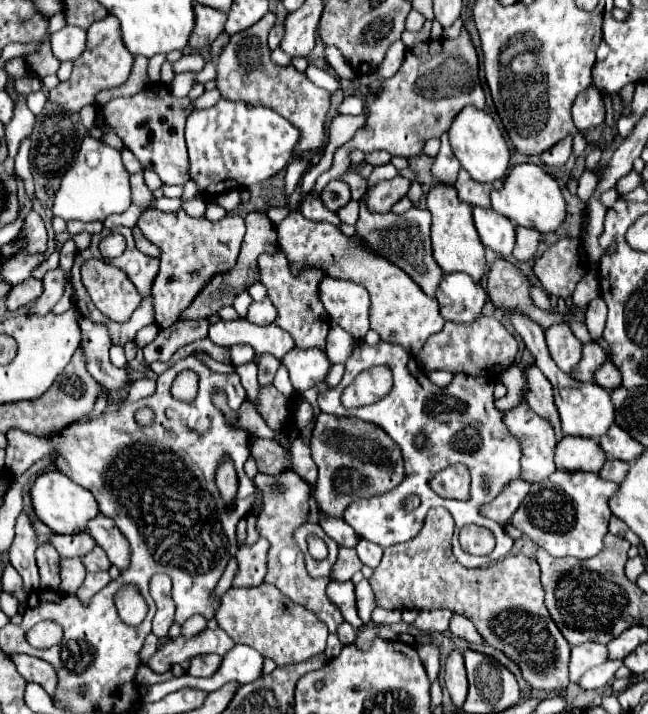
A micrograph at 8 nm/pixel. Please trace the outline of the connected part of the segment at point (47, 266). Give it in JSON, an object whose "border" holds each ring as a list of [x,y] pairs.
{"border":[[[56,247],[56,251],[49,255],[46,262],[41,264],[36,271],[34,271],[34,275],[32,277],[36,277],[36,279],[42,279],[46,271],[53,270],[58,268],[60,260],[60,251],[58,247]]]}

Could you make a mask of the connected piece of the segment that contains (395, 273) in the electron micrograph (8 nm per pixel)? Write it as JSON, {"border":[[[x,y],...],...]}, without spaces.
{"border":[[[290,211],[290,215],[276,227],[280,249],[290,257],[294,271],[306,263],[318,265],[326,269],[336,279],[348,279],[358,285],[364,285],[370,293],[370,327],[380,335],[382,341],[402,345],[410,355],[416,355],[426,339],[438,333],[444,327],[444,319],[438,311],[436,297],[426,295],[418,285],[396,265],[390,265],[384,257],[374,257],[374,253],[366,253],[360,247],[356,237],[342,235],[330,223],[316,223],[306,219],[298,211]]]}

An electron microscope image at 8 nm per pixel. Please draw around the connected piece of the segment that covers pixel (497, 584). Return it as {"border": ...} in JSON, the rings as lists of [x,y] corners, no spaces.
{"border":[[[430,509],[426,515],[426,523],[422,531],[406,541],[398,543],[394,547],[384,549],[384,559],[376,567],[376,573],[370,579],[376,607],[382,609],[450,609],[454,613],[460,613],[468,617],[478,633],[484,637],[484,641],[500,651],[504,651],[520,669],[522,677],[534,687],[544,691],[562,691],[566,689],[568,681],[568,657],[570,657],[570,645],[554,625],[546,605],[544,605],[544,589],[540,585],[540,569],[538,563],[526,555],[508,555],[506,559],[500,559],[484,569],[468,569],[456,561],[452,555],[452,517],[446,509]]]}

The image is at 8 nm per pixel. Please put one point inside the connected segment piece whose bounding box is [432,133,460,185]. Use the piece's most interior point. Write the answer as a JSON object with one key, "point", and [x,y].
{"point":[445,170]}

